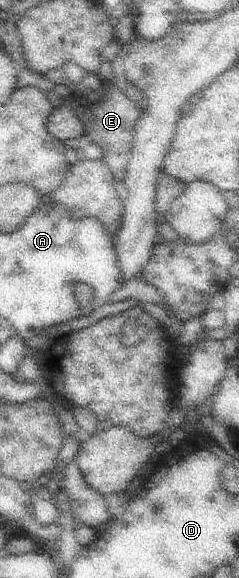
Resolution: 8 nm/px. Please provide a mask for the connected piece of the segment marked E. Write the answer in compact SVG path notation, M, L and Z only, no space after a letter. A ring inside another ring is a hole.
M102 79L102 86L97 92L79 92L70 88L71 94L62 99L63 104L69 105L84 124L85 140L91 140L104 150L103 160L111 169L115 181L126 180L126 174L132 157L135 142L135 127L143 114L143 110L133 100L129 99L115 84L114 79Z

